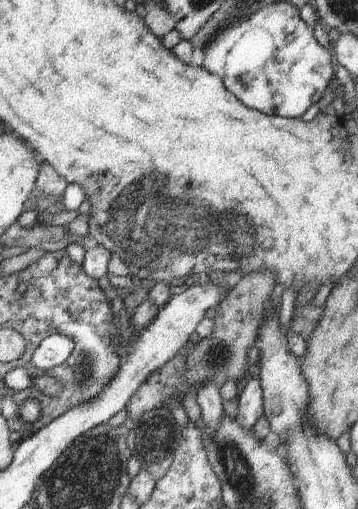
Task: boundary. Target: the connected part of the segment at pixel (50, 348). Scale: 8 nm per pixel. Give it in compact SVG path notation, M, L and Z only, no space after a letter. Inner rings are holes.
M51 333L41 340L33 352L32 365L40 370L51 369L67 361L73 351L73 340L61 334Z

